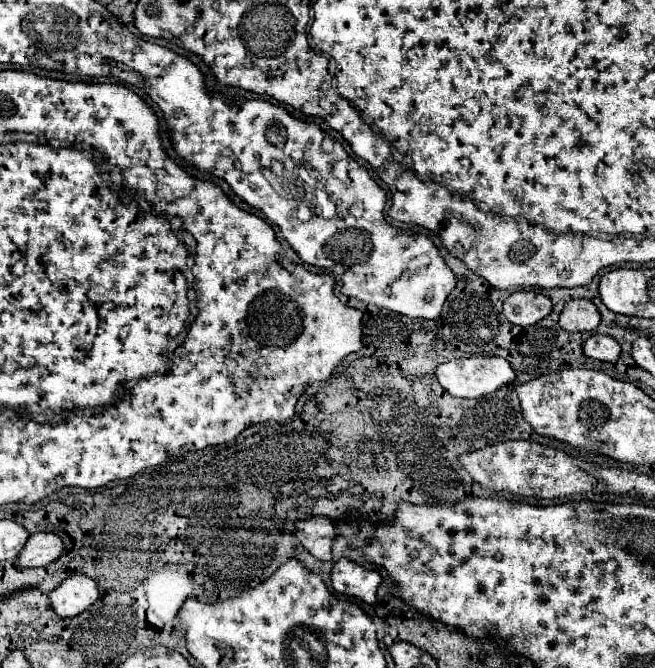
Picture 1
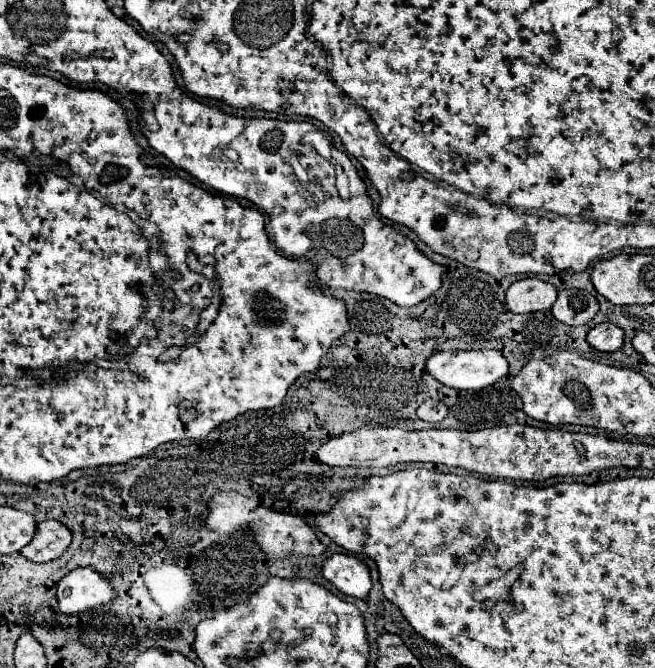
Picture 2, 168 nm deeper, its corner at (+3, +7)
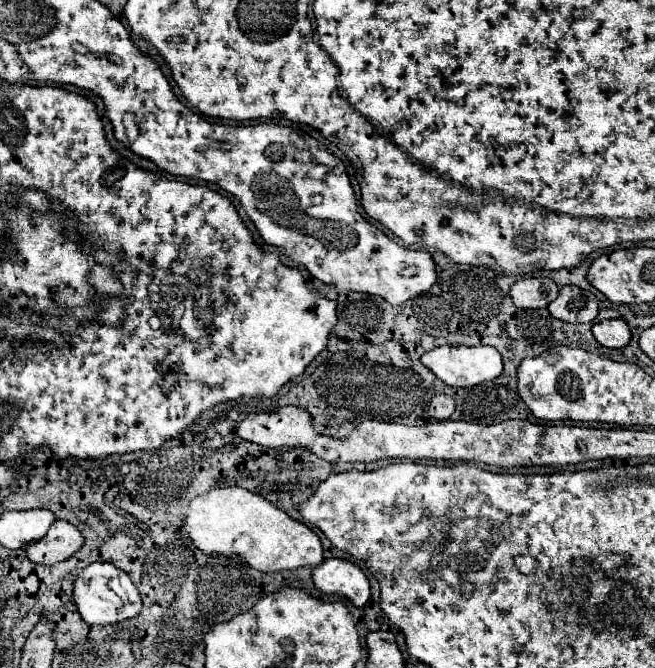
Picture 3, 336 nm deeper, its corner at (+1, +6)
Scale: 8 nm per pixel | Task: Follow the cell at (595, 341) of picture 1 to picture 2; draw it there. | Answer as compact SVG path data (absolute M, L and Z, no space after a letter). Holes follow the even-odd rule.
M599 323L587 333L587 343L597 351L619 351L623 347L623 329L613 323Z

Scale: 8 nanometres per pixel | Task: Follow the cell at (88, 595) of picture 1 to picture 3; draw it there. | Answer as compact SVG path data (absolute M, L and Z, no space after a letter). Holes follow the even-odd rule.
M95 562L89 564L83 572L79 572L73 588L73 600L83 620L91 626L109 626L125 622L141 612L141 596L137 586L129 578L129 574L125 574L109 562Z

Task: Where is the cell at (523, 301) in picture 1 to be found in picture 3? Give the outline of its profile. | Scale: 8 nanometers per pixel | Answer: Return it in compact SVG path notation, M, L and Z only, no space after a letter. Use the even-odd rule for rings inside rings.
M519 278L511 286L511 298L517 308L545 308L559 294L559 288L549 278Z

